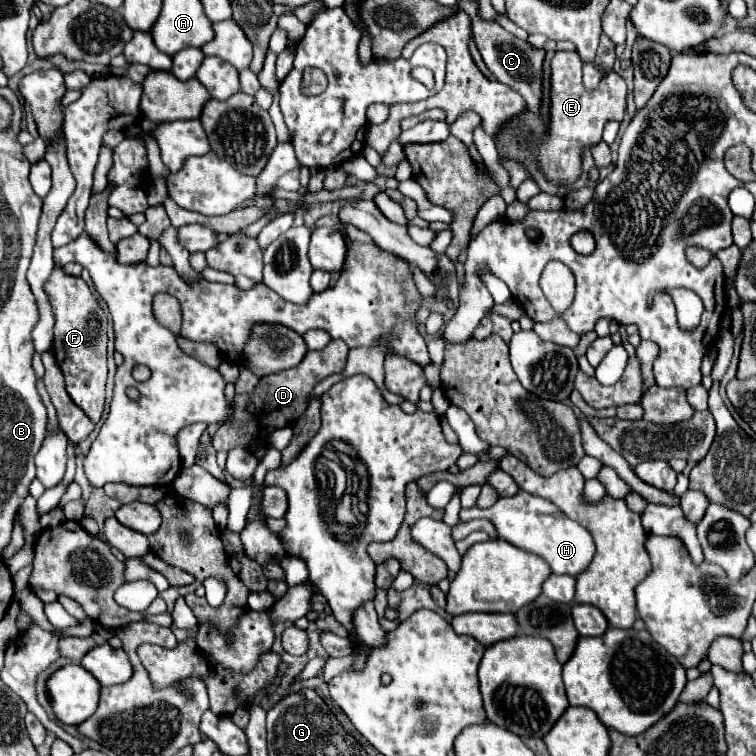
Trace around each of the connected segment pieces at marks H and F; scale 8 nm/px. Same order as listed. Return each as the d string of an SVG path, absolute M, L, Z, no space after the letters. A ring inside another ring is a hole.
M518 492L510 498L500 498L488 510L480 510L480 508L462 510L460 520L470 520L470 518L490 520L496 528L498 538L502 538L502 540L506 540L506 542L510 542L510 544L526 550L526 552L532 552L532 554L544 558L556 574L570 574L570 576L580 574L582 570L588 568L588 564L592 562L594 550L596 550L592 536L588 534L588 530L584 526L570 520L552 502L538 498L538 496L530 496L526 492Z
M54 266L52 276L44 284L48 298L52 302L56 324L54 324L54 356L66 378L66 392L72 402L84 410L84 414L98 424L104 410L104 386L106 386L106 318L82 278L70 276L62 266Z

